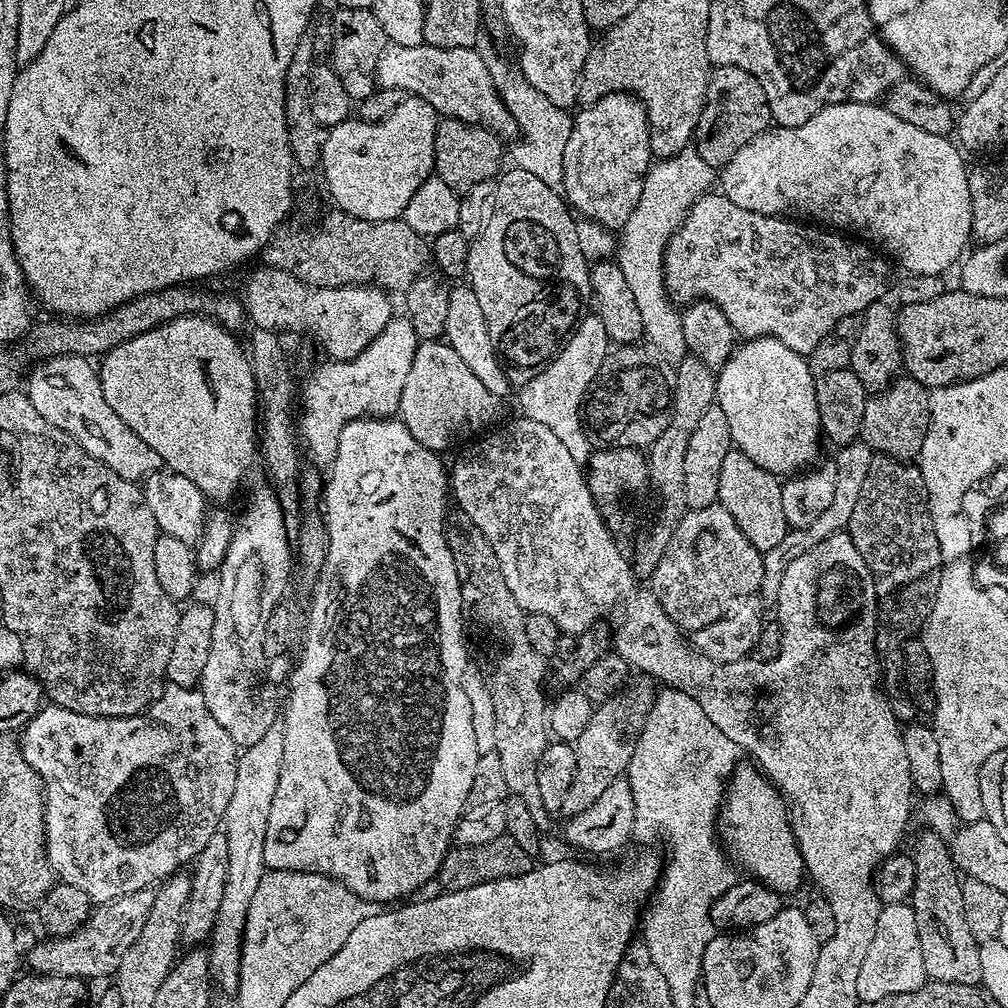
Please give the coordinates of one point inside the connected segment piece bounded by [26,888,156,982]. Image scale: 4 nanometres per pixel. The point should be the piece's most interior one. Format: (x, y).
(96, 949)

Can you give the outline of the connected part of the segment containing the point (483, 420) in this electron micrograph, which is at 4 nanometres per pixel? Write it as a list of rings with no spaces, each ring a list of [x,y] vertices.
[[[426,340],[418,344],[406,392],[406,423],[410,434],[414,434],[422,446],[433,450],[450,447],[467,432],[479,433],[487,429],[487,424],[496,416],[498,397],[490,394],[490,390],[478,382],[470,366],[466,366],[466,362],[454,354],[447,342]]]

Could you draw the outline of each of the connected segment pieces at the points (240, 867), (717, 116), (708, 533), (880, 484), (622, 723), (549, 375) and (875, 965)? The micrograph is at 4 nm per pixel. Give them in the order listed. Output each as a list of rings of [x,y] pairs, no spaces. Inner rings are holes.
[[[270,726],[254,746],[243,749],[236,762],[234,778],[234,795],[230,797],[230,806],[226,806],[226,814],[222,825],[230,846],[230,862],[226,866],[226,886],[222,889],[222,906],[218,906],[216,925],[206,944],[208,965],[212,971],[213,981],[228,991],[235,993],[240,984],[240,959],[244,950],[244,927],[248,921],[248,907],[258,890],[258,882],[262,882],[266,865],[264,863],[264,843],[266,842],[266,822],[270,822],[270,802],[274,802],[274,790],[278,790],[278,778],[282,770],[282,754],[284,753],[284,730],[280,726]]]
[[[716,66],[711,69],[706,90],[706,102],[702,106],[702,114],[696,123],[694,149],[712,169],[720,170],[730,162],[730,158],[734,158],[734,154],[738,154],[738,150],[742,150],[742,146],[746,146],[746,142],[750,142],[758,134],[769,131],[772,123],[770,106],[766,102],[766,90],[762,90],[762,82],[758,82],[758,78],[754,78],[754,74],[750,74],[738,66]]]
[[[717,502],[685,511],[652,572],[650,590],[680,631],[691,634],[710,626],[710,622],[718,622],[741,602],[755,597],[763,573],[764,553],[738,530],[730,510]]]
[[[873,455],[870,474],[866,474],[866,482],[862,482],[862,494],[854,505],[854,514],[850,514],[846,531],[854,546],[858,546],[858,554],[862,554],[874,578],[874,590],[880,588],[877,598],[900,596],[900,600],[904,600],[904,596],[912,596],[912,600],[920,600],[924,580],[938,590],[944,559],[930,514],[928,487],[919,463]],[[916,564],[928,564],[932,572],[920,572]]]
[[[651,683],[634,684],[623,694],[617,694],[603,701],[593,711],[581,736],[575,740],[576,769],[574,782],[570,782],[570,790],[566,790],[566,802],[562,809],[565,817],[577,816],[582,814],[582,810],[590,810],[590,806],[598,802],[598,797],[615,780],[621,779],[627,773],[628,763],[634,751],[634,741],[648,712],[652,709],[654,699],[654,688],[651,688],[653,687]]]
[[[595,312],[585,313],[556,356],[533,373],[533,377],[520,392],[521,415],[527,420],[549,427],[558,434],[562,438],[562,444],[572,451],[574,462],[581,467],[587,465],[590,455],[588,450],[583,449],[586,442],[588,443],[587,437],[581,435],[583,403],[609,351],[610,341],[601,316]]]
[[[911,903],[884,904],[878,918],[878,930],[874,930],[874,942],[870,942],[862,970],[858,970],[857,1001],[878,1002],[878,998],[918,990],[925,983],[922,946],[918,946],[918,922],[914,922]]]

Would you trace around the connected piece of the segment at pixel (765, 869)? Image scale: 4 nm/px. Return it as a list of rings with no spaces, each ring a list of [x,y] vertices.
[[[737,763],[736,769],[733,770],[726,785],[724,803],[718,817],[718,832],[729,857],[741,869],[744,867],[748,871],[745,873],[751,879],[760,881],[767,888],[774,889],[775,892],[787,894],[787,892],[794,891],[803,880],[806,880],[804,859],[800,853],[799,845],[796,844],[796,835],[792,832],[790,809],[784,797],[781,796],[779,788],[762,774],[755,763],[747,763]]]

